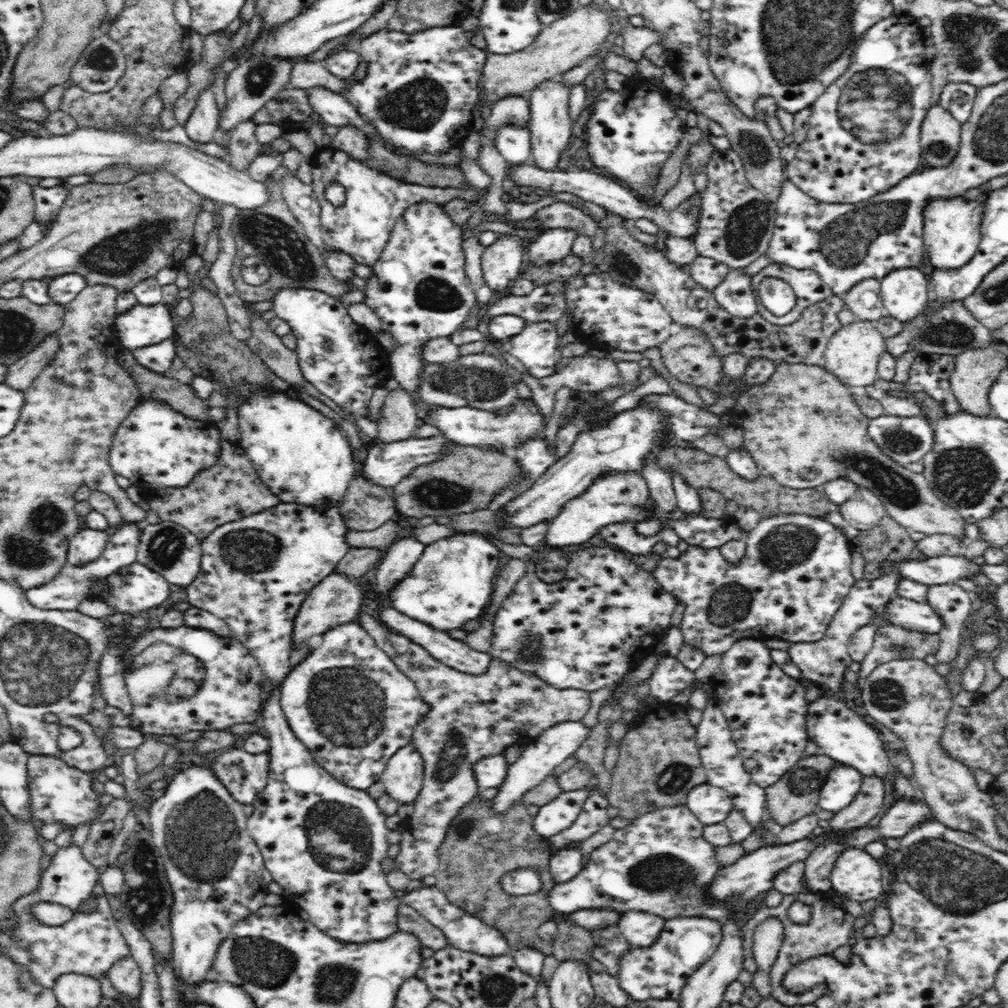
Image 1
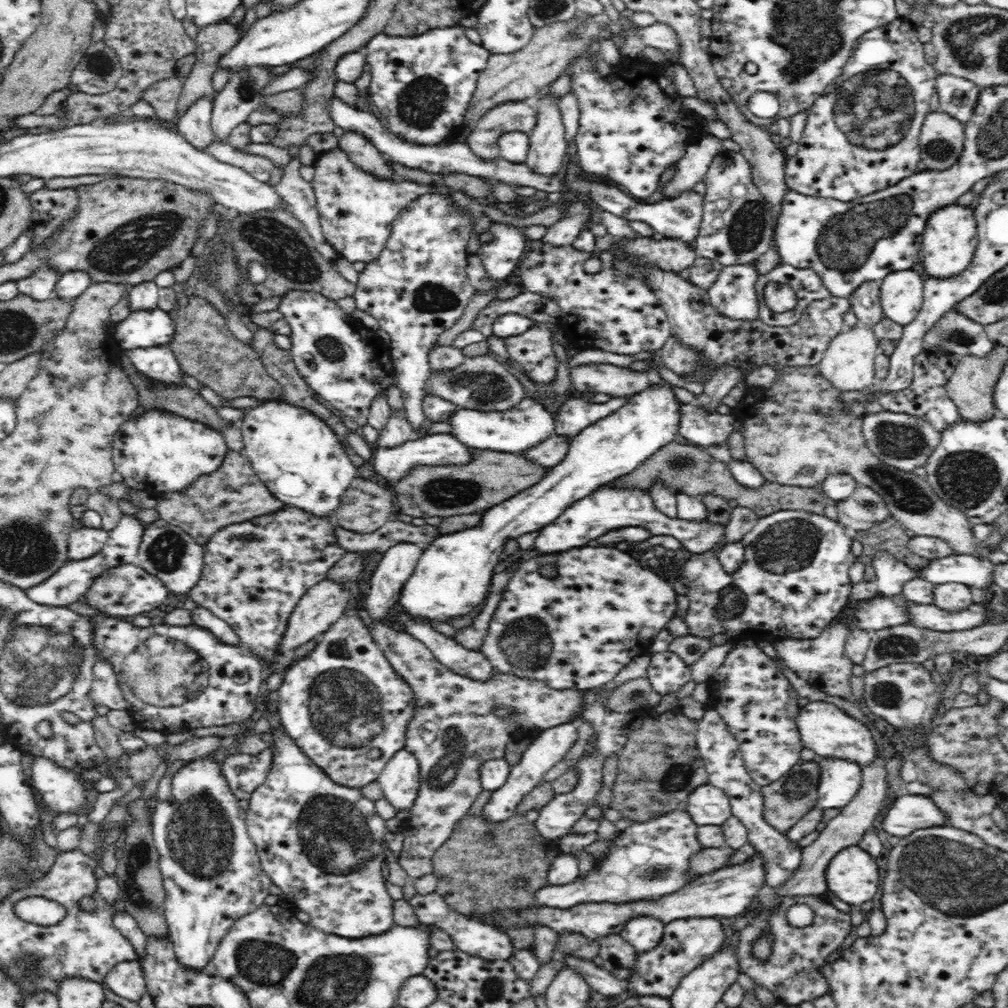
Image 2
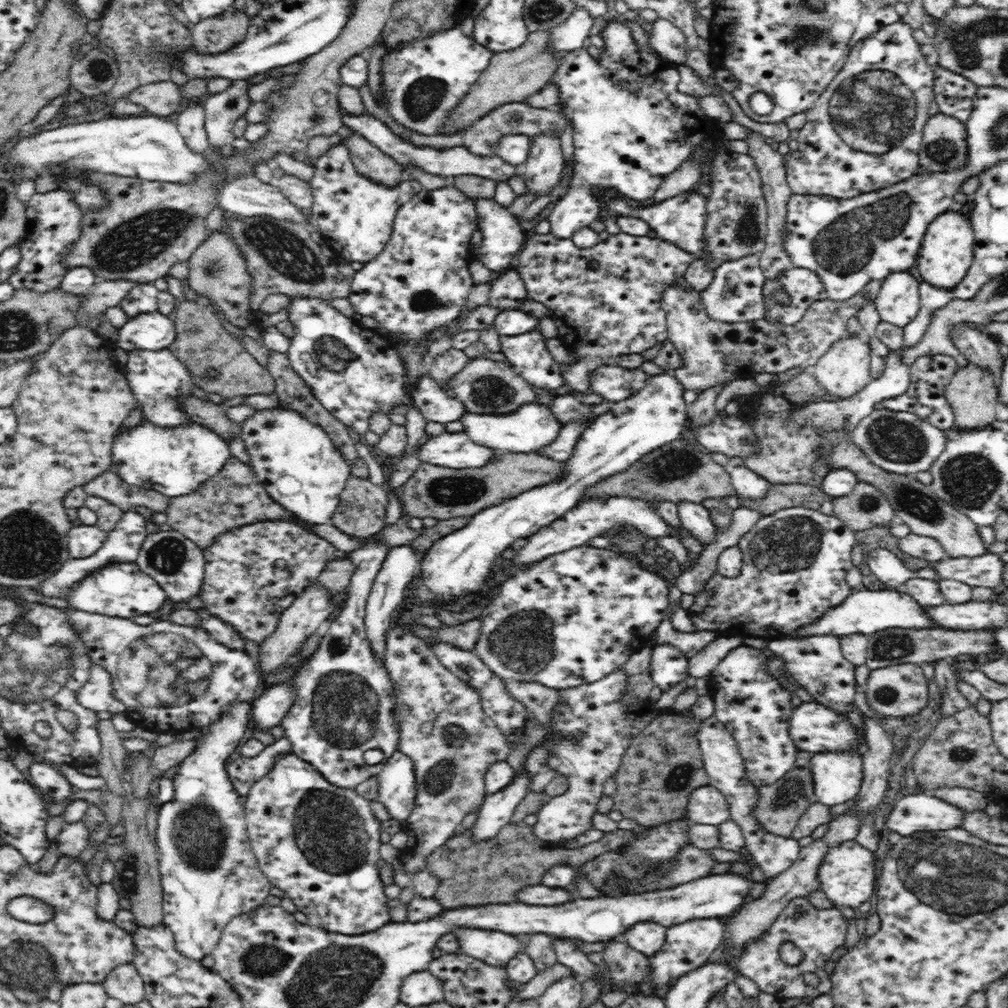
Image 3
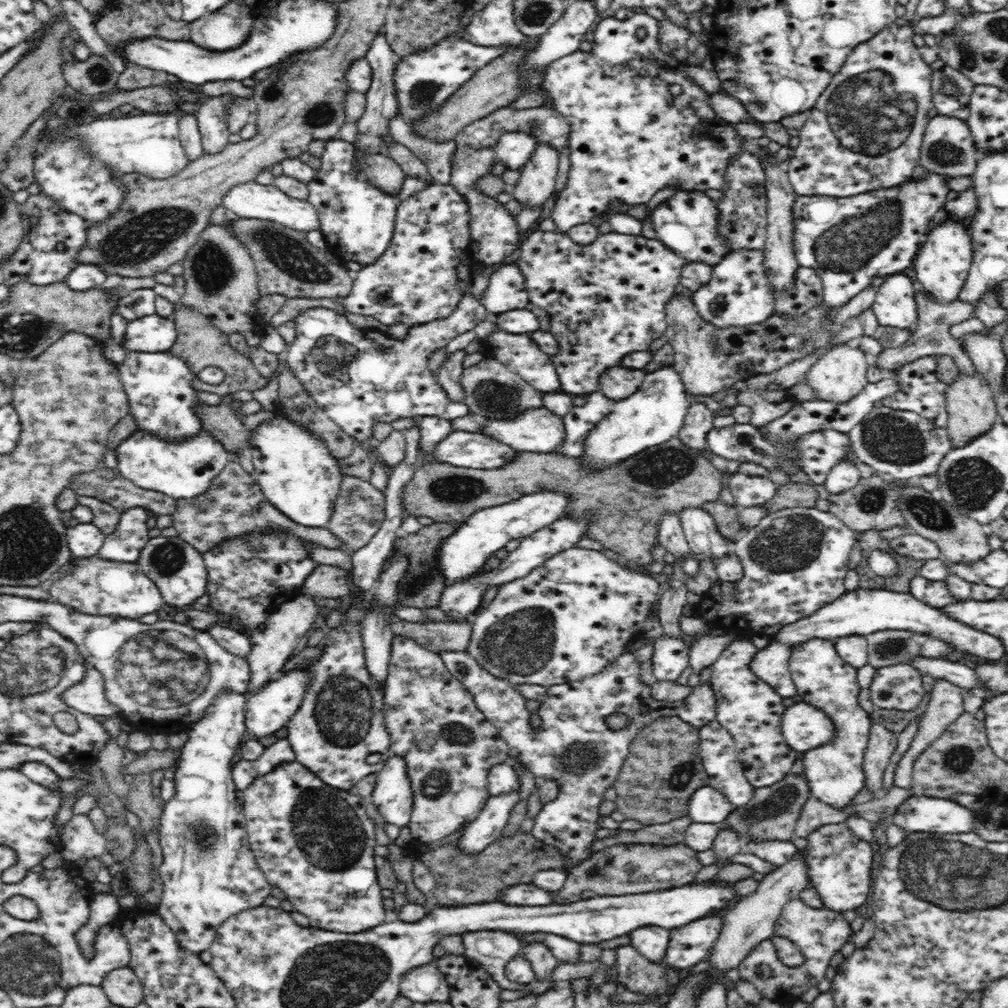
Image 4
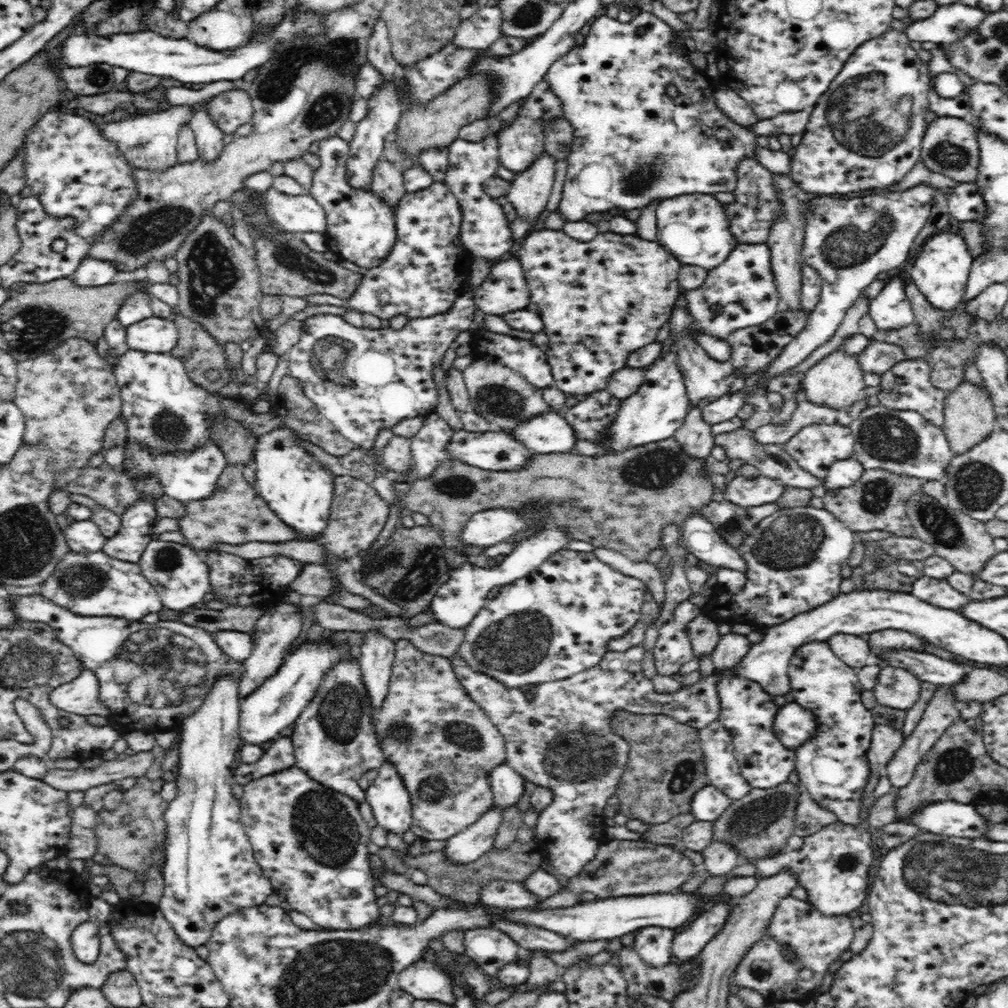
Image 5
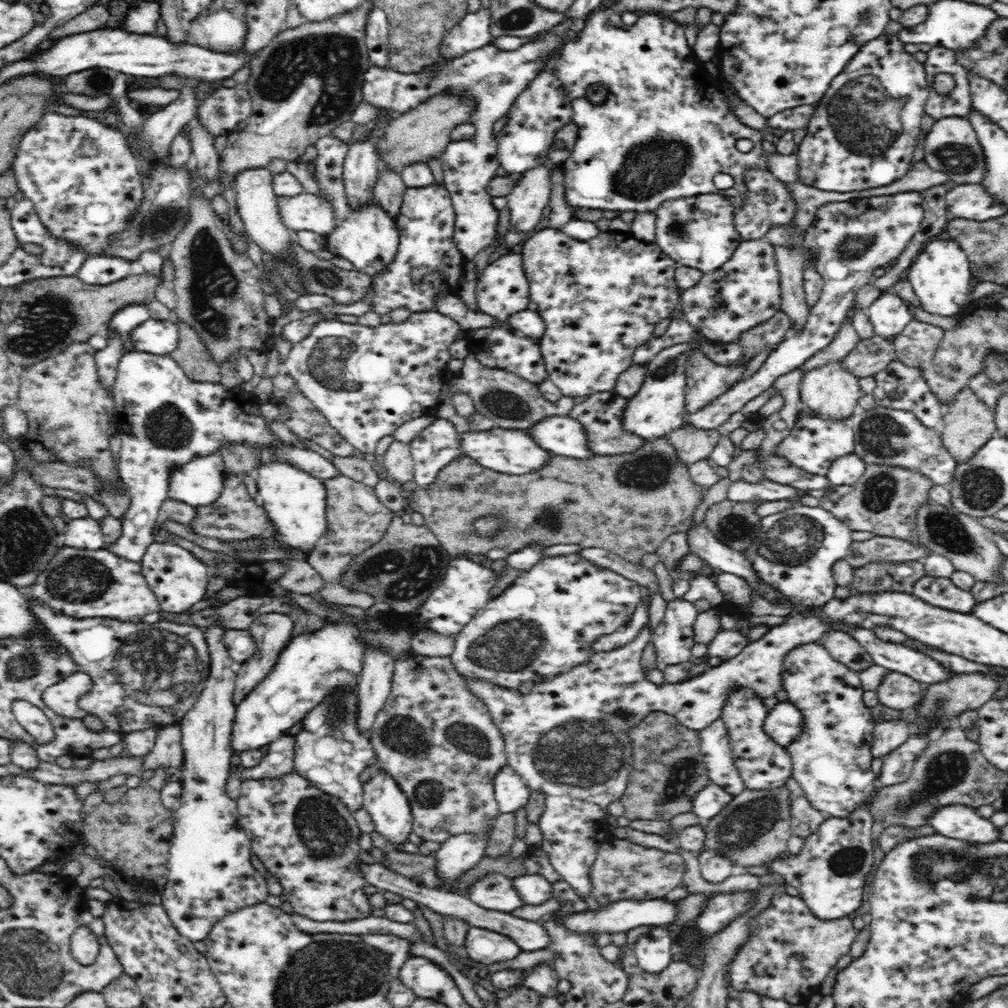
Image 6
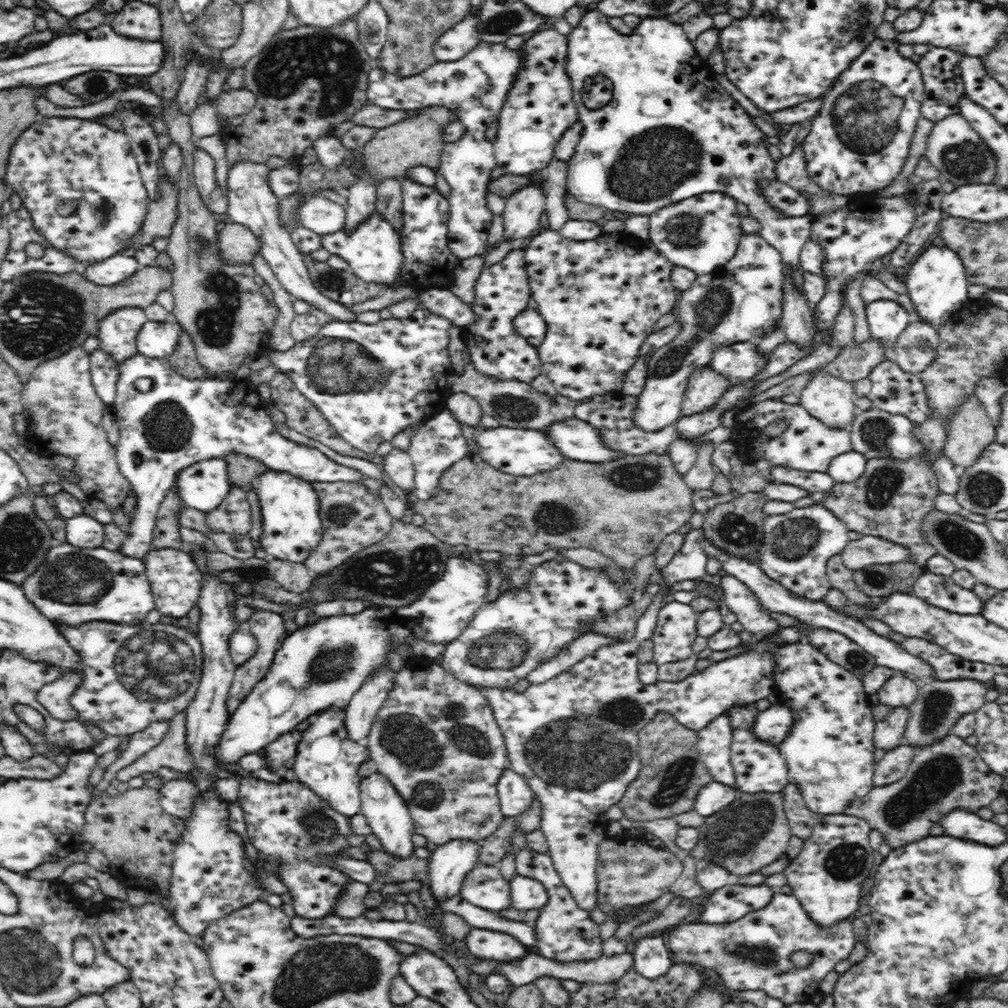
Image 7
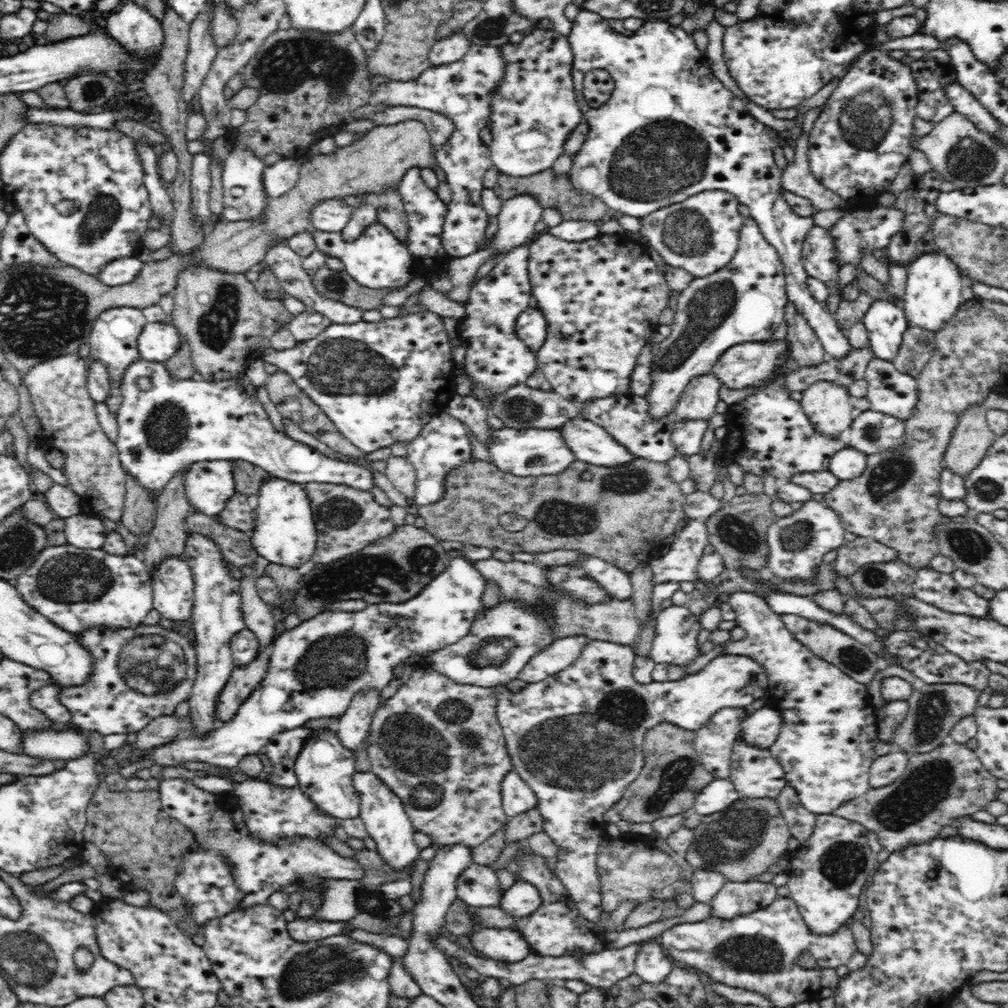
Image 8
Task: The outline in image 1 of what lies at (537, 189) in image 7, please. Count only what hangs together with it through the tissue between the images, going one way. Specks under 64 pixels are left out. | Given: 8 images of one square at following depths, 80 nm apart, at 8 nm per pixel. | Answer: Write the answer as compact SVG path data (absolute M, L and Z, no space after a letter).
M562 77L544 80L530 94L530 135L532 136L532 153L529 164L546 171L555 171L560 165L560 153L568 148L572 136L572 122L569 118L569 94L572 89L564 87Z

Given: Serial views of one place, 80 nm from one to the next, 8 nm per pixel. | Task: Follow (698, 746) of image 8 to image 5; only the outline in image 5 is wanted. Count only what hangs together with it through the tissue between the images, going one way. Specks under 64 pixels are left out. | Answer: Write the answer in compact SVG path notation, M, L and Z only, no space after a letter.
M716 720L699 730L699 742L710 785L734 800L746 796L751 786L741 775L733 738L728 730Z

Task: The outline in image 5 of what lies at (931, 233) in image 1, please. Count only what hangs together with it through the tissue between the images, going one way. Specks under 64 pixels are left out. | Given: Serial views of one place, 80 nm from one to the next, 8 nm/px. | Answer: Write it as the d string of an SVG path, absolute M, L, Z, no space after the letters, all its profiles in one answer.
M942 232L925 241L920 254L907 268L910 278L929 304L940 310L954 310L965 304L964 290L972 262L972 255L962 236L958 235L958 232L956 234Z

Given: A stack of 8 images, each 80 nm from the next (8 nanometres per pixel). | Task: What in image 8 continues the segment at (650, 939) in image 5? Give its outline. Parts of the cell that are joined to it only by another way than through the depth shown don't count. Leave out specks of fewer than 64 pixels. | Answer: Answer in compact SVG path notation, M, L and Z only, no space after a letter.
M644 941L633 966L639 980L652 984L662 982L673 969L673 960L666 955L660 943Z

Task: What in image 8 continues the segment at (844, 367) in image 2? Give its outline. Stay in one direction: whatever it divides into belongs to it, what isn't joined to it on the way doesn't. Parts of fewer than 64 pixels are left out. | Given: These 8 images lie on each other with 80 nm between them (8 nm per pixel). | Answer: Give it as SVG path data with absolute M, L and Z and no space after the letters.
M817 381L802 392L800 404L812 426L819 430L822 436L836 438L843 430L851 428L852 421L856 416L856 409L850 403L850 397L846 387L828 381Z

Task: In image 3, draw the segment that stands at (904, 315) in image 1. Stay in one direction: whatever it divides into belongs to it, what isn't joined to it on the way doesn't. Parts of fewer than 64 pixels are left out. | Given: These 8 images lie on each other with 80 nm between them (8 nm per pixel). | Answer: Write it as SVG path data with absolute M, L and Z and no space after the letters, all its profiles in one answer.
M895 272L884 278L875 305L882 322L906 326L921 307L918 275L915 272Z

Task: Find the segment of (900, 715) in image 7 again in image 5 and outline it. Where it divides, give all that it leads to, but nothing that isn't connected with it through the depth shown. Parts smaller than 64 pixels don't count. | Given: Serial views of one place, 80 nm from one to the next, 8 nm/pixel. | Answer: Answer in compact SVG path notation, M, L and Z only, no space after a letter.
M884 724L876 725L872 734L870 748L868 748L867 752L870 774L872 772L883 774L887 762L902 746L903 742L902 730L897 730Z

